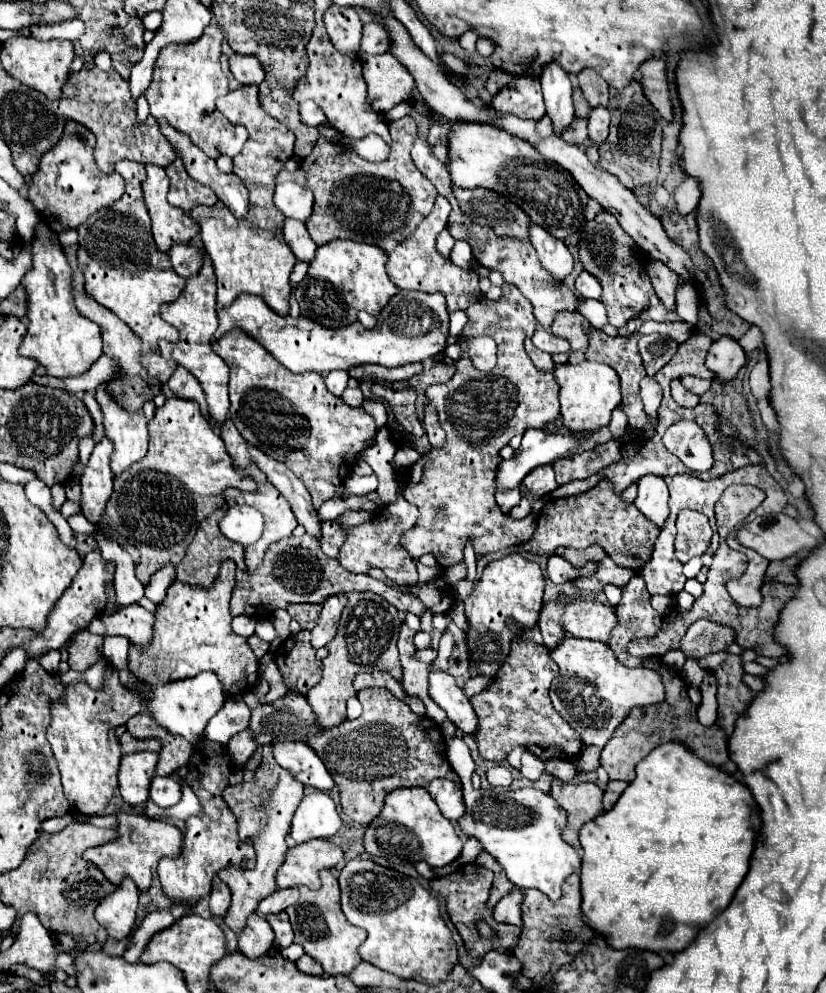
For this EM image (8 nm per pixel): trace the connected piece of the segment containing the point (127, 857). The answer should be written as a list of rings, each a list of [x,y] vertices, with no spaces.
[[[120,813],[118,821],[120,821],[118,839],[112,841],[112,843],[88,849],[84,853],[84,859],[98,865],[98,869],[102,869],[102,873],[114,885],[120,885],[126,877],[132,877],[140,891],[148,891],[150,885],[152,885],[152,875],[154,875],[154,869],[156,869],[158,861],[162,857],[178,857],[178,853],[182,853],[184,835],[182,835],[182,831],[178,827],[174,827],[174,825],[170,825],[166,821],[148,819],[144,815]]]

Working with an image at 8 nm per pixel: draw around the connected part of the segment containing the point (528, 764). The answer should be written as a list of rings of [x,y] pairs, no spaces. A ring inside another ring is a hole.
[[[524,751],[524,755],[522,755],[522,767],[520,767],[520,773],[522,773],[526,779],[536,781],[536,779],[544,773],[544,763],[542,763],[538,757],[534,757],[534,753]]]

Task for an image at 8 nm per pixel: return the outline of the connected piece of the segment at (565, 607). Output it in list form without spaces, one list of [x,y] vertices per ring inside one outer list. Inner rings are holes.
[[[560,595],[556,601],[546,603],[542,613],[540,613],[540,631],[542,631],[542,637],[544,637],[544,645],[548,649],[554,649],[564,639],[566,631],[574,637],[586,637],[586,639],[596,639],[596,641],[608,643],[616,625],[618,625],[616,607],[604,605],[600,601],[586,601],[586,599],[574,601],[566,595]]]

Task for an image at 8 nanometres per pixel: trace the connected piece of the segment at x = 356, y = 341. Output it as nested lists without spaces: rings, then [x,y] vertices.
[[[400,291],[388,305],[380,311],[378,323],[374,329],[364,329],[362,323],[352,323],[344,329],[322,329],[322,325],[300,317],[280,317],[260,297],[242,295],[228,309],[218,311],[220,325],[216,329],[216,339],[220,339],[230,329],[242,329],[254,337],[262,347],[266,347],[284,367],[292,373],[330,373],[334,369],[350,371],[358,365],[384,365],[384,367],[402,367],[408,363],[422,363],[428,357],[436,357],[446,349],[450,337],[450,317],[448,317],[446,299],[442,293],[424,293],[424,291]]]

